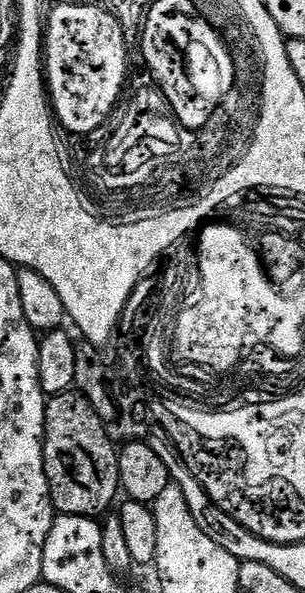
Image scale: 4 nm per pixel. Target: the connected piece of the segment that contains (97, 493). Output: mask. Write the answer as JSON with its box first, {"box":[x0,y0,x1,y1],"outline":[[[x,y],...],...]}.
{"box":[45,392,121,519],"outline":[[[80,392],[55,394],[46,401],[45,471],[49,499],[57,514],[96,519],[108,515],[109,505],[118,501],[121,490],[118,453],[95,408]]]}

